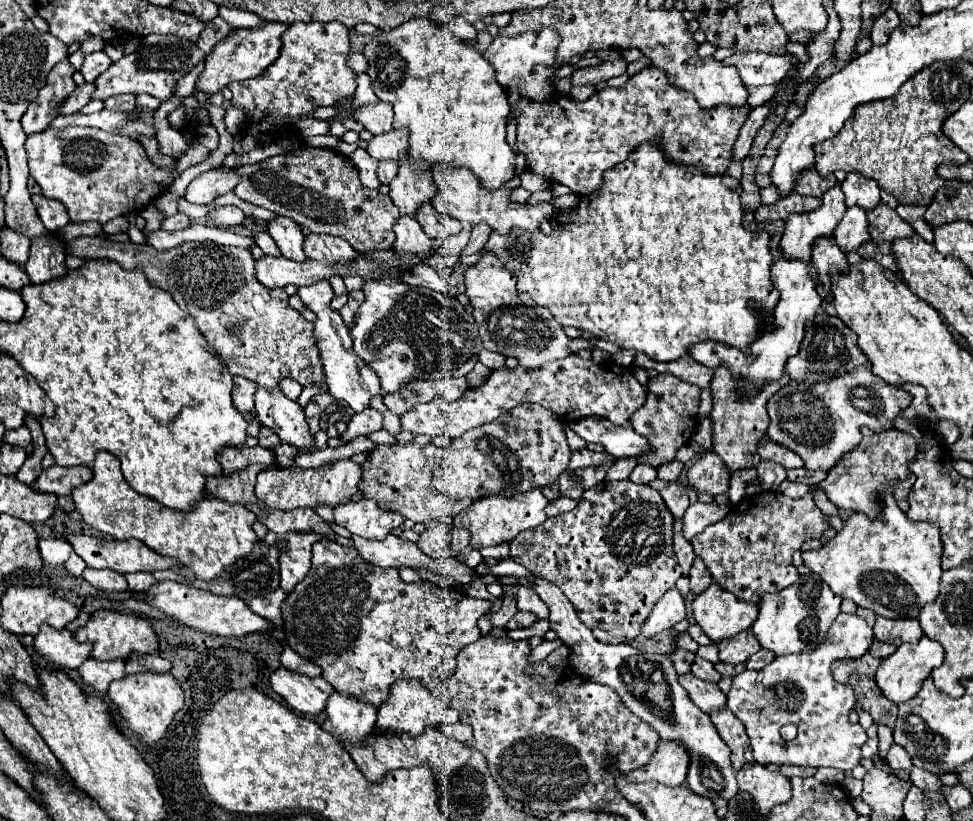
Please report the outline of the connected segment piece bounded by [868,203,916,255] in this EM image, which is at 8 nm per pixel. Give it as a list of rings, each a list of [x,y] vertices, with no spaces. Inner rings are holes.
[[[884,203],[868,213],[868,231],[878,251],[888,255],[892,255],[892,241],[896,237],[912,237],[912,233],[916,233],[910,223],[906,223],[894,209]]]

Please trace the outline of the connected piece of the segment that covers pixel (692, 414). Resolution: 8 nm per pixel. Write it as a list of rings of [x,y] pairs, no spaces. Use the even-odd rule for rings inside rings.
[[[658,373],[656,377],[648,379],[648,399],[646,403],[632,415],[632,427],[636,433],[648,439],[650,451],[642,453],[636,457],[636,463],[646,463],[652,467],[662,467],[670,461],[674,461],[676,451],[690,441],[694,429],[694,419],[698,413],[698,403],[700,403],[700,389],[694,385],[688,385],[680,381],[674,375]]]

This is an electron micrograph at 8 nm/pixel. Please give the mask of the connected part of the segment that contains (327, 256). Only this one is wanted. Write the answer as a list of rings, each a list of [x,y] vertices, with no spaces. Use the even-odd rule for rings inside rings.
[[[310,233],[304,239],[304,253],[310,259],[324,261],[328,265],[352,263],[352,261],[356,261],[360,257],[360,253],[356,253],[348,241],[344,241],[340,237],[316,235],[316,233]]]

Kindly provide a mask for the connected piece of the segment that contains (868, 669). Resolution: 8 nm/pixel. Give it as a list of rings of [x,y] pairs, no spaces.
[[[874,641],[870,653],[860,657],[858,661],[838,661],[836,665],[832,665],[834,679],[854,689],[858,705],[872,715],[874,723],[884,723],[888,727],[894,727],[898,705],[884,697],[882,689],[876,683],[876,669],[894,651],[894,645]]]

